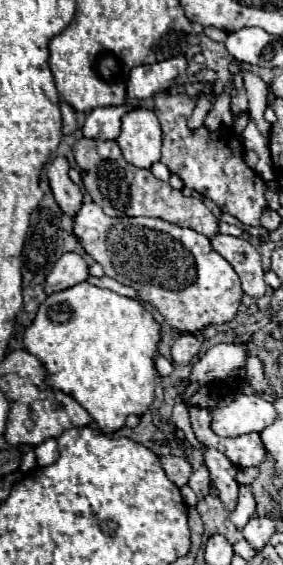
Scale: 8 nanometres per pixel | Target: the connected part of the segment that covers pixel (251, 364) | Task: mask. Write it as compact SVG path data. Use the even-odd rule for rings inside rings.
M247 356L247 380L255 388L255 392L267 392L267 378L263 374L263 362L257 356Z

